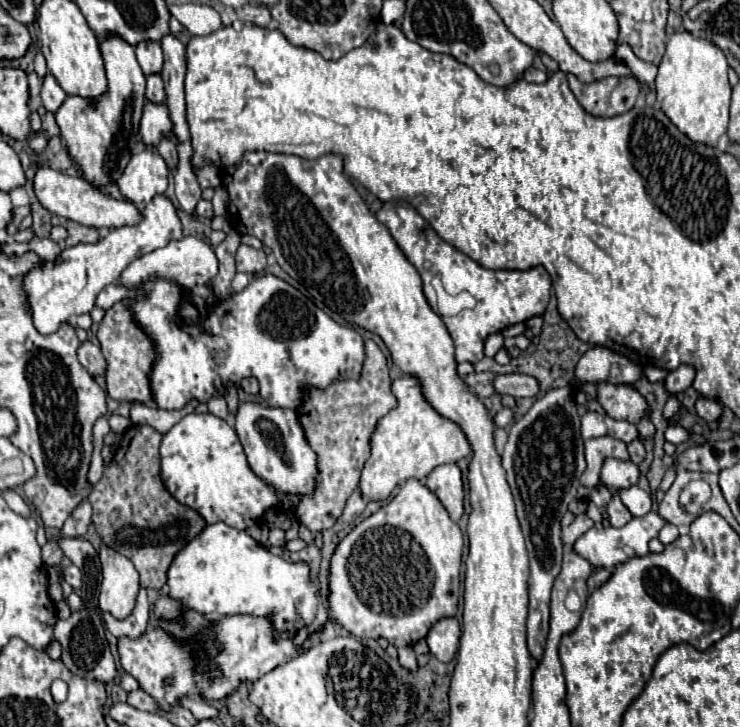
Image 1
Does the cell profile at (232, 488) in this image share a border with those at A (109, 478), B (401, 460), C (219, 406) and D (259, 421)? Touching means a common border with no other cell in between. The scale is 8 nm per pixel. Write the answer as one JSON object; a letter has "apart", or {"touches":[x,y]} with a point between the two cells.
{"A":{"touches":[170,492]},"B":"apart","C":{"touches":[215,415]},"D":{"touches":[251,467]}}

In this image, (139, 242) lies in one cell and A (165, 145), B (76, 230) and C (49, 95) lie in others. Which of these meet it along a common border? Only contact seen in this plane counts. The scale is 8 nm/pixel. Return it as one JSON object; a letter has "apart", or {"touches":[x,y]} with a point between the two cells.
{"A":"apart","B":{"touches":[82,242]},"C":"apart"}

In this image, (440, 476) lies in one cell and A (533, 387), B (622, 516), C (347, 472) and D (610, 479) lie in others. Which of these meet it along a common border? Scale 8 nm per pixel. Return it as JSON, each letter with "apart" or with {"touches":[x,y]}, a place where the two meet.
{"A":"apart","B":"apart","C":"apart","D":"apart"}

